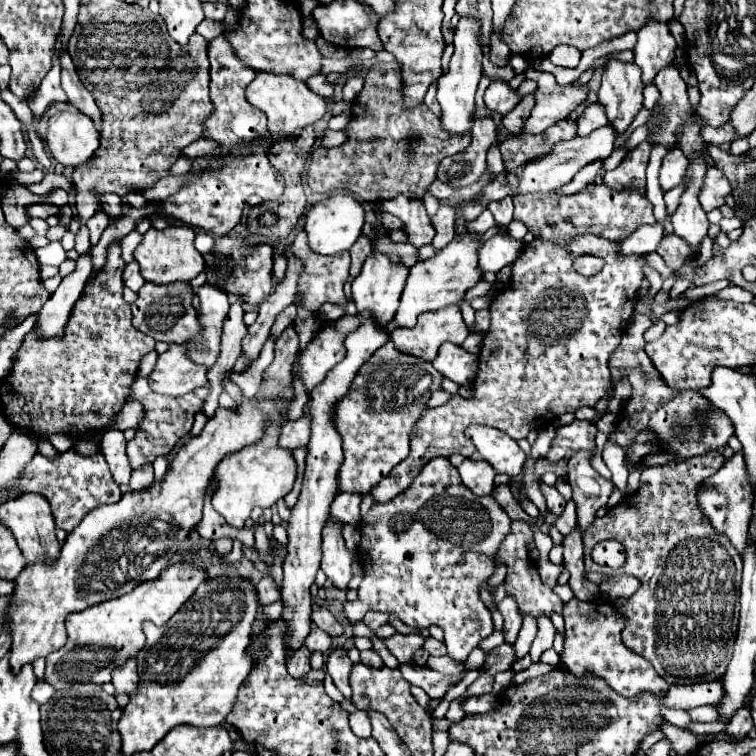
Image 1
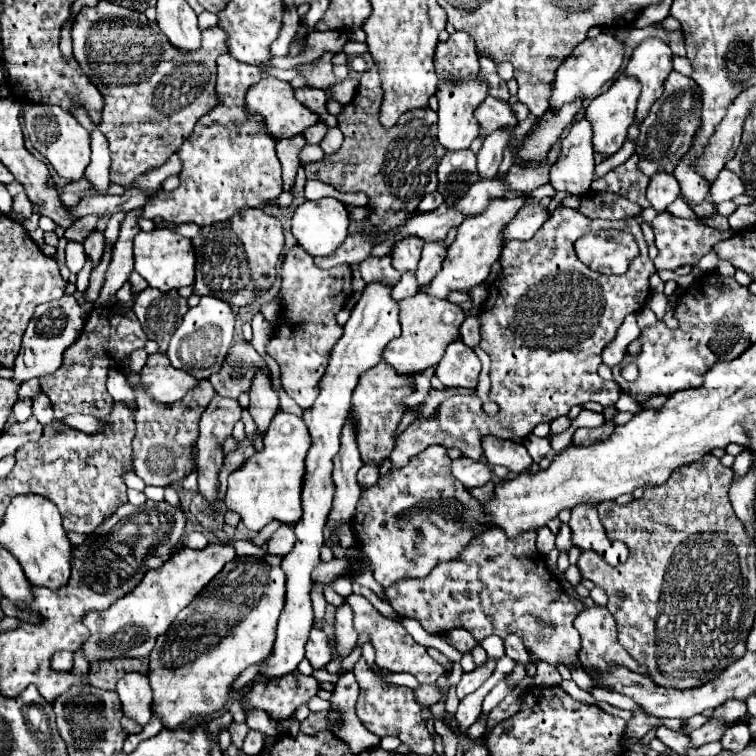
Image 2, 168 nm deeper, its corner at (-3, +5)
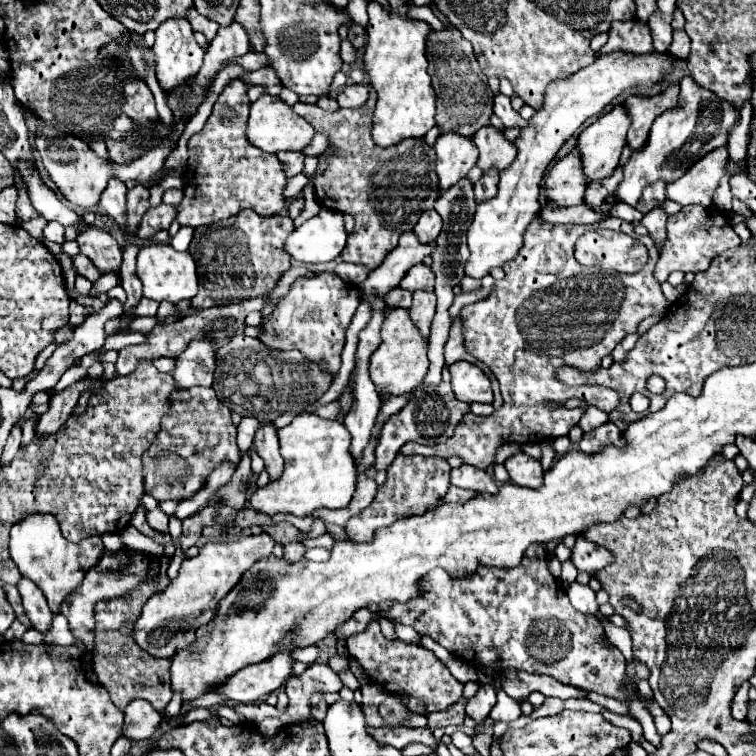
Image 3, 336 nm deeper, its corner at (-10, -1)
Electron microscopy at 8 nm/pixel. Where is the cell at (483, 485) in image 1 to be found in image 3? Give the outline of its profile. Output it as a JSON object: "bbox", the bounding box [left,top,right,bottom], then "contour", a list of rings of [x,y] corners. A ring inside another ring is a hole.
{"bbox":[450,464,498,494],"contour":[[[462,464],[460,468],[454,468],[450,472],[450,482],[454,486],[470,488],[470,490],[476,490],[476,492],[488,492],[488,494],[496,494],[498,492],[498,486],[492,480],[492,476],[486,470],[474,468],[470,464]]]}

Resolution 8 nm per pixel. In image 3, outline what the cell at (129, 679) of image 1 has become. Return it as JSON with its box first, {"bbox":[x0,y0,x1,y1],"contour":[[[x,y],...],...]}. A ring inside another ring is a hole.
{"bbox":[122,698,162,742],"contour":[[[136,698],[134,702],[130,702],[124,714],[126,714],[126,720],[124,720],[122,736],[134,742],[150,740],[162,722],[162,716],[158,714],[158,710],[154,710],[154,706],[150,706],[150,702],[142,698]]]}

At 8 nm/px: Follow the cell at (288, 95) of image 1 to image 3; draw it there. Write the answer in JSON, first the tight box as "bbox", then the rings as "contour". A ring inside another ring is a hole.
{"bbox":[246,94,314,154],"contour":[[[262,94],[252,104],[246,136],[254,146],[262,148],[264,152],[276,154],[276,152],[282,152],[282,150],[302,150],[302,148],[306,148],[312,142],[314,128],[302,116],[296,116],[292,112],[292,108],[286,102],[282,102],[280,98],[270,96],[270,94]]]}

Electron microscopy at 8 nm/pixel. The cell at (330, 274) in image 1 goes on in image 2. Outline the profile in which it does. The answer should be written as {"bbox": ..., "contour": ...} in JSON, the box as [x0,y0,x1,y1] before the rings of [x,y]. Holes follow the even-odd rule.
{"bbox":[267,246,351,408],"contour":[[[293,246],[281,268],[281,316],[267,344],[267,352],[281,368],[281,384],[285,392],[301,406],[309,408],[319,394],[319,380],[327,370],[331,348],[343,336],[343,328],[335,316],[343,310],[351,296],[351,268],[347,264],[321,270],[303,248]]]}

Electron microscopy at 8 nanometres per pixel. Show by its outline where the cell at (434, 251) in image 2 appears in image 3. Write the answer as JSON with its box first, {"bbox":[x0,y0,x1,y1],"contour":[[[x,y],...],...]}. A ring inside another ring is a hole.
{"bbox":[410,290,436,336],"contour":[[[416,290],[410,312],[412,312],[412,320],[416,322],[416,326],[422,330],[422,334],[428,336],[430,322],[436,312],[436,294],[432,290]]]}

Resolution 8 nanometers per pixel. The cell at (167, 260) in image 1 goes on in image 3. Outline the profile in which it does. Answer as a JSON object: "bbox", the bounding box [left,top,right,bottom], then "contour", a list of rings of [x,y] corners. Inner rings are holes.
{"bbox":[136,244,198,304],"contour":[[[148,244],[142,246],[138,252],[138,266],[136,274],[144,284],[144,296],[156,302],[168,300],[178,304],[180,300],[194,298],[198,292],[198,274],[196,264],[190,252],[178,252],[170,244]]]}

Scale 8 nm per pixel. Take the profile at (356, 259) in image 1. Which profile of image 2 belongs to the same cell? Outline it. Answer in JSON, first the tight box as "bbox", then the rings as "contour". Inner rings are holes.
{"bbox":[361,256,401,286],"contour":[[[369,256],[361,262],[361,276],[367,284],[383,284],[383,286],[395,286],[401,280],[401,274],[395,272],[395,268],[391,268],[391,256],[383,256],[383,258],[375,258]]]}

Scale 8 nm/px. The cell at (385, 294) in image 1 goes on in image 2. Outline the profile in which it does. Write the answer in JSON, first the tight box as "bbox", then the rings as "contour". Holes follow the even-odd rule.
{"bbox":[259,284,401,678],"contour":[[[369,284],[363,290],[361,300],[351,312],[349,322],[343,328],[341,340],[335,344],[331,352],[331,364],[321,380],[319,396],[315,398],[313,406],[305,410],[303,420],[309,428],[309,434],[313,438],[313,446],[307,454],[307,474],[305,474],[305,486],[303,486],[303,518],[295,524],[295,536],[297,542],[293,550],[283,558],[281,568],[287,574],[287,598],[285,608],[279,616],[277,624],[277,640],[273,652],[263,660],[259,674],[265,678],[277,678],[283,674],[289,674],[297,670],[297,664],[305,658],[305,644],[307,636],[313,628],[313,606],[311,606],[311,572],[315,564],[319,564],[319,550],[323,546],[323,528],[327,522],[327,516],[331,512],[333,502],[333,480],[331,480],[331,464],[333,456],[339,452],[339,438],[341,428],[347,420],[347,414],[351,410],[351,396],[357,386],[359,376],[379,364],[379,352],[389,344],[389,340],[397,338],[401,334],[399,328],[399,304],[391,298],[391,288],[383,288],[383,284]]]}

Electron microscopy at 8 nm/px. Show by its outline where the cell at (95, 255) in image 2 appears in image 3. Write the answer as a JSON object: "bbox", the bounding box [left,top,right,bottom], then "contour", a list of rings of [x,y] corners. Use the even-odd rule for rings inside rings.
{"bbox":[72,254,100,282],"contour":[[[78,254],[78,256],[74,256],[72,260],[74,260],[74,266],[76,266],[78,274],[86,276],[90,282],[96,282],[96,280],[100,278],[100,274],[98,274],[98,268],[96,268],[96,266],[90,262],[90,258],[86,258],[84,254]]]}

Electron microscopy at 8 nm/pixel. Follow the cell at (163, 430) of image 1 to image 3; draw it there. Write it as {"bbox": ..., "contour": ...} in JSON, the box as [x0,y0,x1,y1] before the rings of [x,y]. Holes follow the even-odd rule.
{"bbox":[144,388,240,502],"contour":[[[212,388],[176,390],[172,394],[172,412],[162,420],[162,428],[144,456],[146,492],[158,502],[190,498],[204,486],[206,478],[222,460],[240,462],[230,408],[218,400]]]}

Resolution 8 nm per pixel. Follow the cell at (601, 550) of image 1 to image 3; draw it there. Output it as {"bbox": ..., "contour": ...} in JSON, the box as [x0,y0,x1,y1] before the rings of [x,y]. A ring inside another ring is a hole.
{"bbox":[570,536,614,574],"contour":[[[578,536],[570,560],[578,570],[594,574],[596,570],[614,562],[614,554],[610,554],[610,550],[606,550],[604,546],[594,546],[594,542],[586,542],[586,538]]]}

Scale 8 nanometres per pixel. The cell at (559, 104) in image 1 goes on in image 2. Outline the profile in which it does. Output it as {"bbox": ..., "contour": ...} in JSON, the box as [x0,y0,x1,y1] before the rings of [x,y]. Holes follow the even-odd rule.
{"bbox":[551,32,625,108],"contour":[[[601,32],[595,38],[585,38],[575,46],[571,56],[565,60],[565,64],[559,66],[557,78],[553,82],[553,96],[551,96],[551,108],[559,108],[565,102],[575,100],[577,96],[583,96],[585,100],[593,100],[601,94],[601,86],[609,82],[621,68],[625,54],[625,44],[617,40],[613,34]]]}

